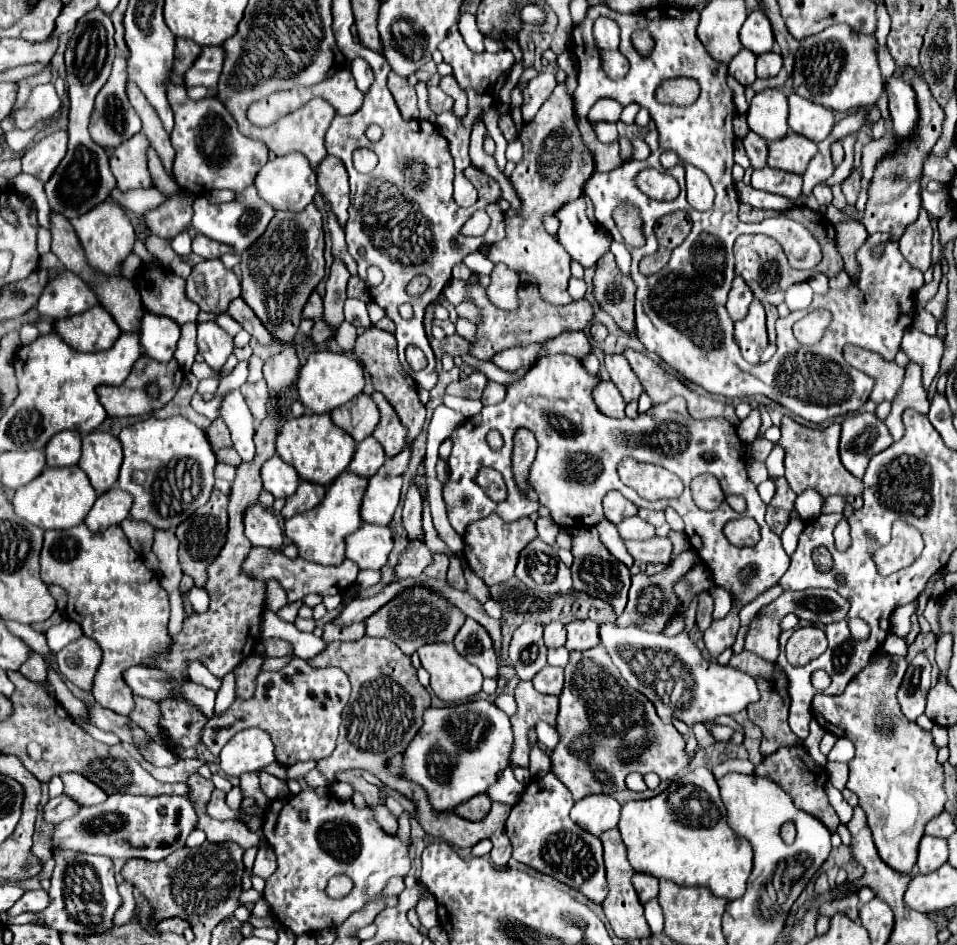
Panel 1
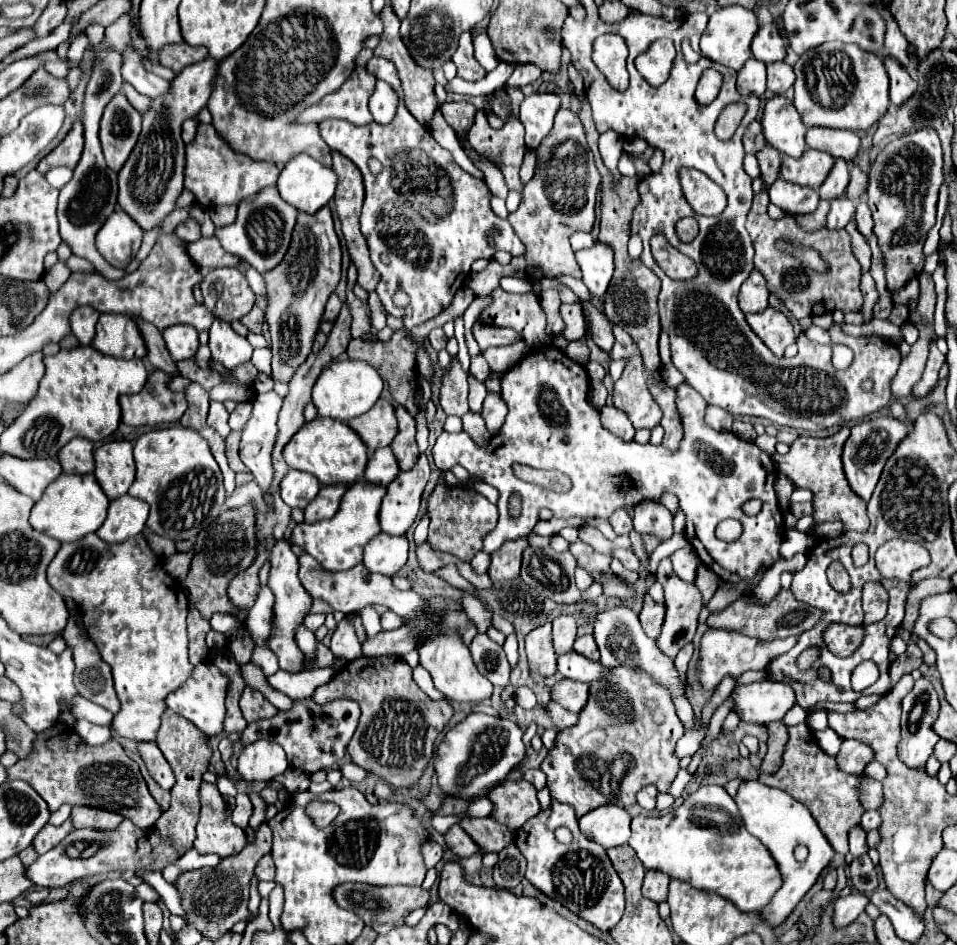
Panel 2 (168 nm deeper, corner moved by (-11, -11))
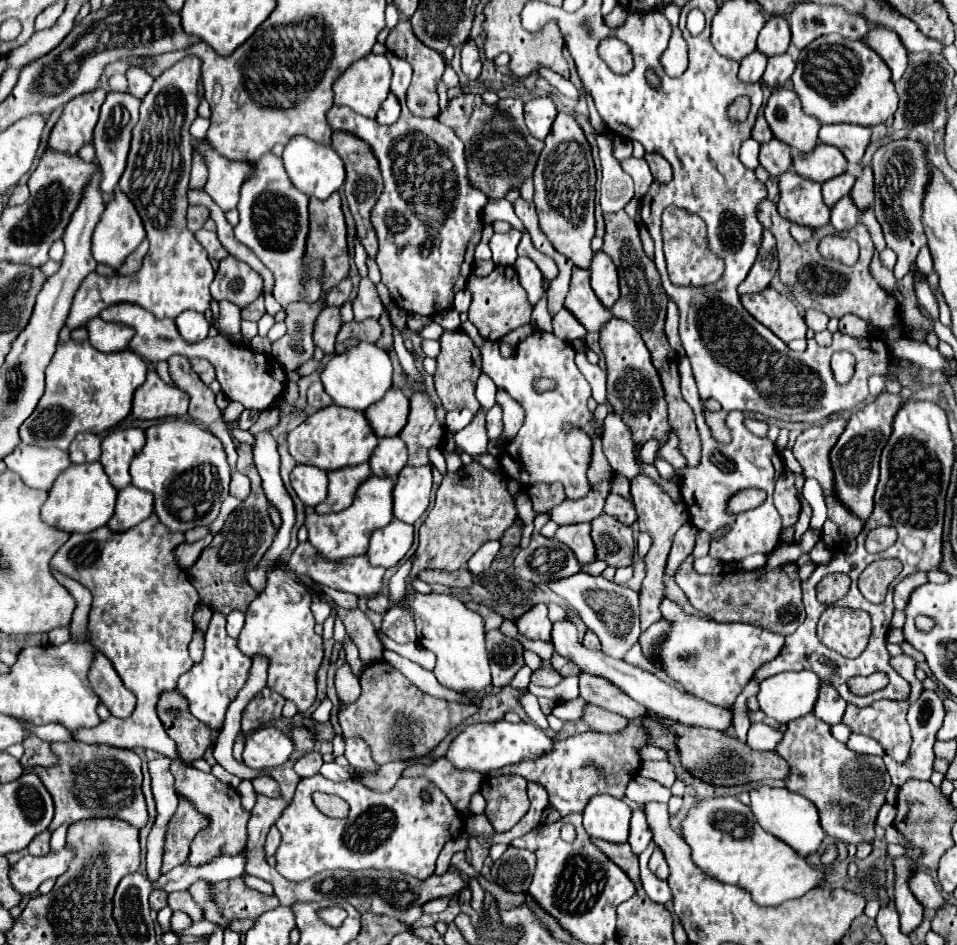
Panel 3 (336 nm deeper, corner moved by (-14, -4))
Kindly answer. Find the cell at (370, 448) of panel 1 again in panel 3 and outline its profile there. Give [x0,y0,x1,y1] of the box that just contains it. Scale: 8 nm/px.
[368,436,408,478]

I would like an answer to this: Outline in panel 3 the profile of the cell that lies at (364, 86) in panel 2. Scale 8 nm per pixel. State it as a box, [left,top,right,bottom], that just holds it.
[334,54,390,118]

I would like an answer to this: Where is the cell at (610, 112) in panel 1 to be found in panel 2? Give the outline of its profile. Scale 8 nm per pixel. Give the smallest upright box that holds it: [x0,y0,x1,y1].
[599,129,623,179]

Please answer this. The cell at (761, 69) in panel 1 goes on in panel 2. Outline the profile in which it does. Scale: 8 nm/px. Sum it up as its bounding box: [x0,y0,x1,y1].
[767,61,795,95]

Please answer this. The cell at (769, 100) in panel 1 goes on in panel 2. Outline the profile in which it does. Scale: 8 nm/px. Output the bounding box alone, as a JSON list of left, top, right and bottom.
[761,95,807,157]

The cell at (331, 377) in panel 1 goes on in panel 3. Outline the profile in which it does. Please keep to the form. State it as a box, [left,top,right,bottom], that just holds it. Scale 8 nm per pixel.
[320,342,392,410]

